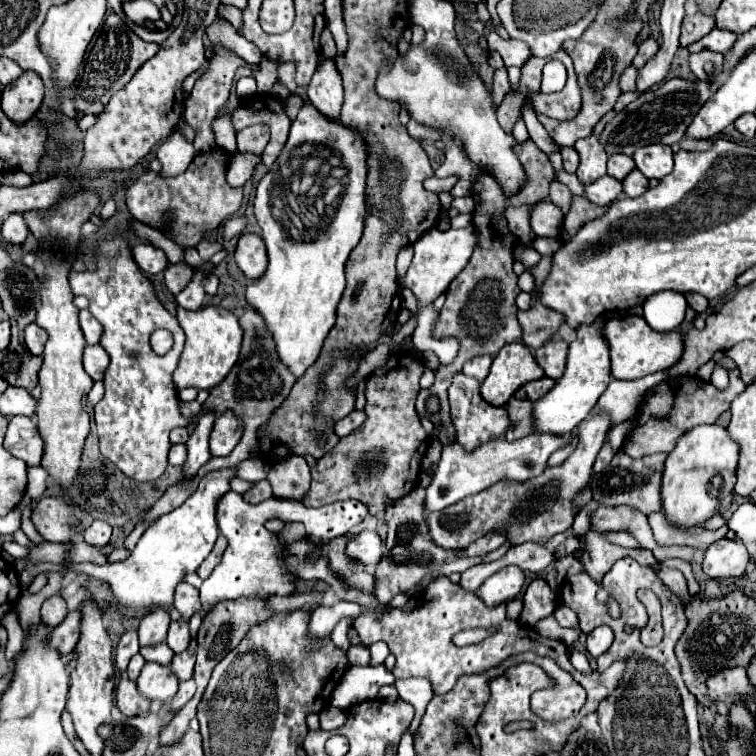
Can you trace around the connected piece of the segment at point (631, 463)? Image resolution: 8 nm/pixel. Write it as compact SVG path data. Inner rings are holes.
M617 452L607 470L593 474L589 480L589 488L593 492L593 500L599 506L631 506L633 510L643 512L645 516L653 512L663 512L661 508L661 476L663 476L663 464L665 454L653 454L645 458L629 458L623 452Z

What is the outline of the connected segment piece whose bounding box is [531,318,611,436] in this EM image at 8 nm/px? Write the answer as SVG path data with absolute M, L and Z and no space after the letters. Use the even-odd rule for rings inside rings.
M599 318L591 326L579 326L577 338L569 344L569 356L567 356L567 368L561 380L555 382L553 390L547 392L539 402L533 402L533 428L535 432L547 432L547 434L569 434L573 432L595 408L599 396L605 392L605 388L611 382L611 362L609 362L609 350L607 342L603 340L601 326L605 318Z

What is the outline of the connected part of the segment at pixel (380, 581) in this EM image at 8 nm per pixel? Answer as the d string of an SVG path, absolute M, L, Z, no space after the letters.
M415 488L409 496L399 500L393 508L387 510L387 526L389 526L389 536L385 544L385 554L375 570L375 598L381 604L387 604L395 594L403 594L419 584L419 580L427 574L437 570L443 562L453 560L453 558L463 558L463 556L485 556L493 550L497 550L505 538L499 532L487 534L473 542L467 550L443 550L431 542L431 536L427 534L427 512L423 510L423 498L425 498L425 488Z

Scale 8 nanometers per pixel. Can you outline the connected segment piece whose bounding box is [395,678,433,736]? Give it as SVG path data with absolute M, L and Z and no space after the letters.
M407 678L407 680L397 680L395 688L397 688L399 696L415 708L415 716L409 727L409 731L414 736L420 725L423 712L425 712L425 706L433 698L431 684L425 678Z

